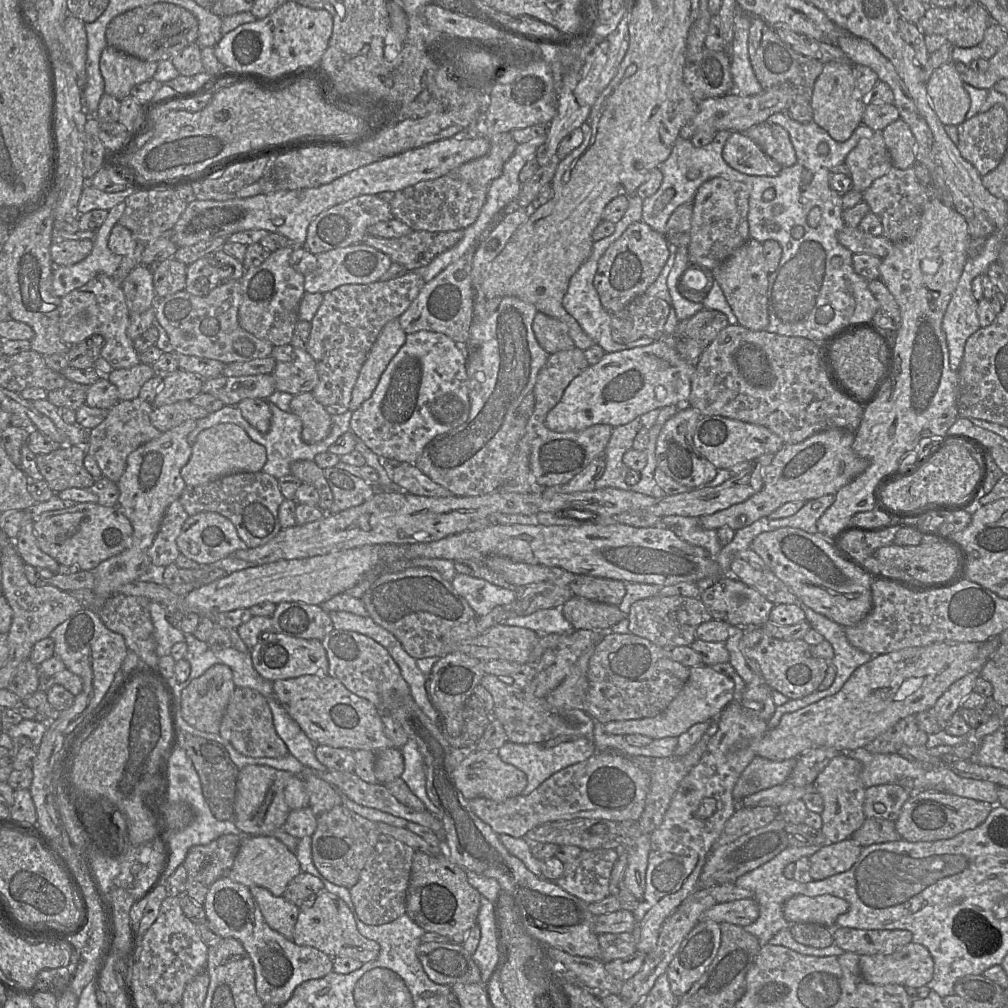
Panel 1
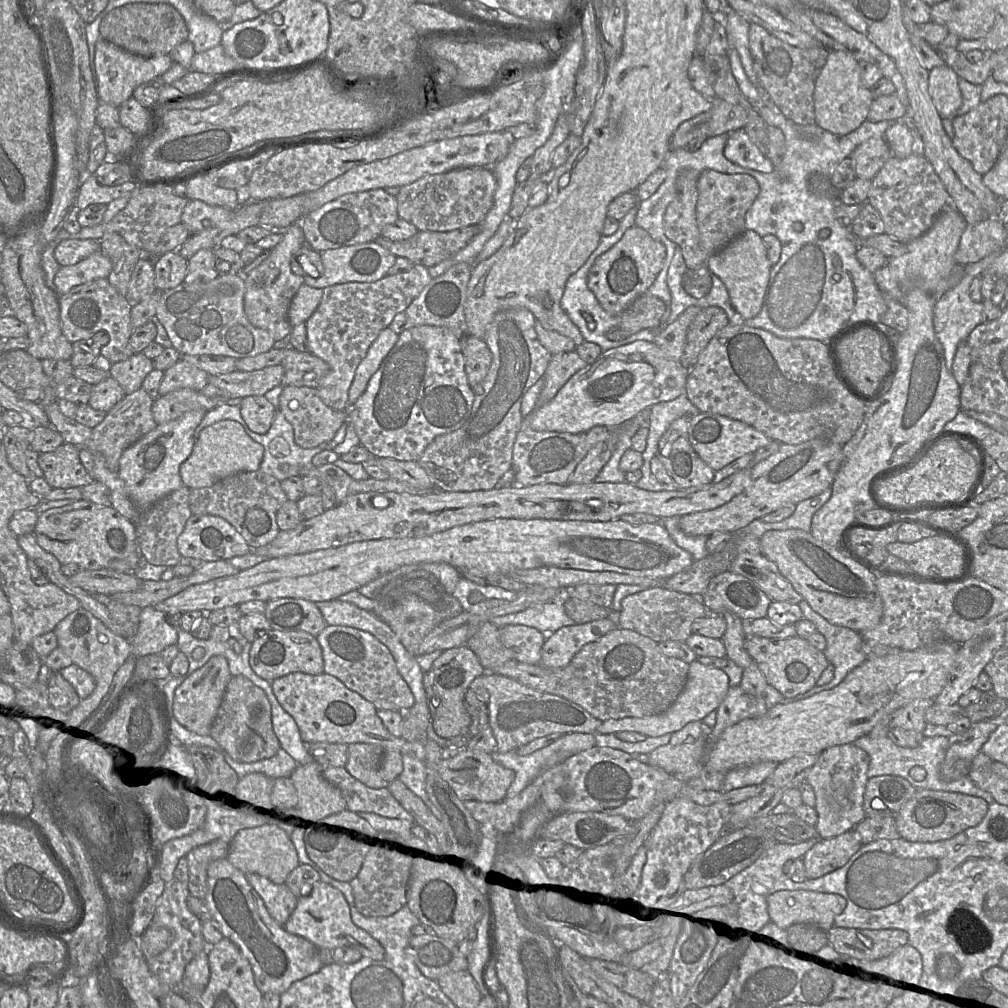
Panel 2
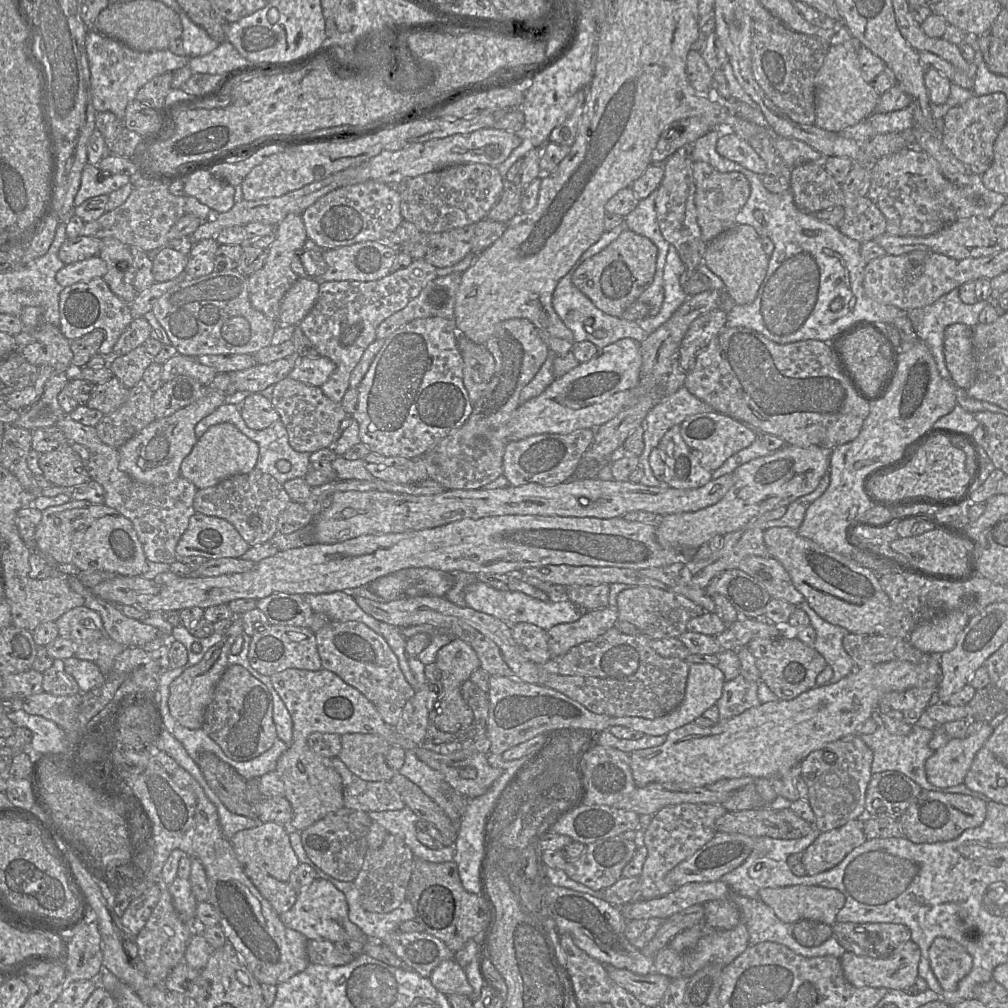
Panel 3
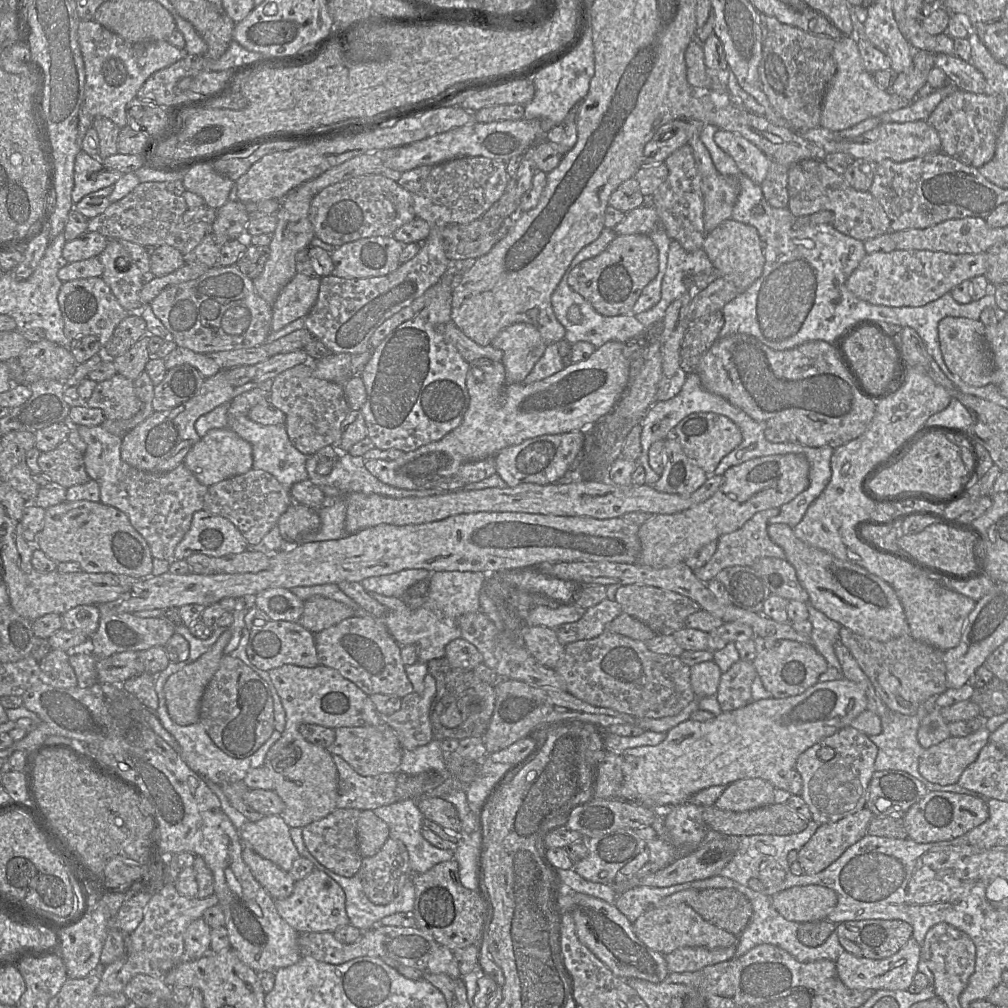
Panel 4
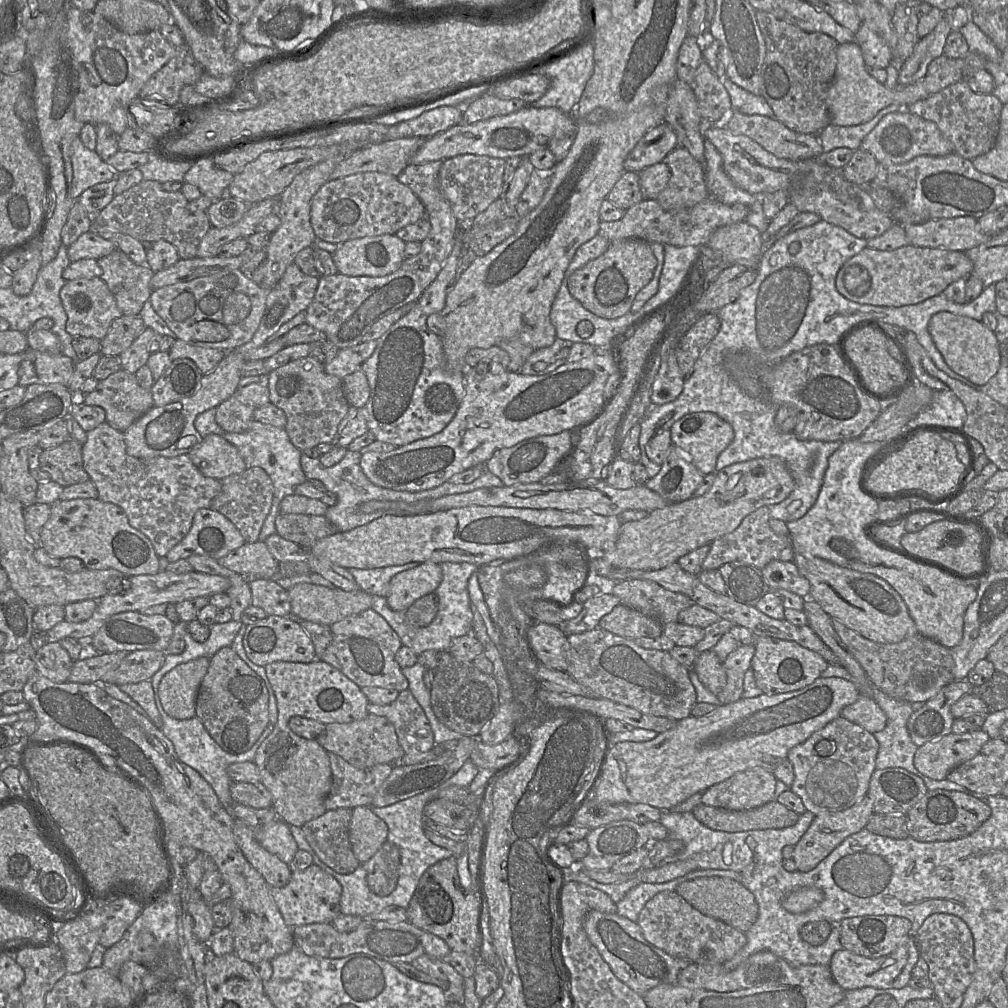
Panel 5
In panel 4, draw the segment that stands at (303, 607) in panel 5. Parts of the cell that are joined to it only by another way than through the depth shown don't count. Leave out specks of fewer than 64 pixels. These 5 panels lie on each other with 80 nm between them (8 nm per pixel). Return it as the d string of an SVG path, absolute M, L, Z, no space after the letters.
M313 596L304 601L304 610L298 623L315 634L354 615L355 611L341 602Z

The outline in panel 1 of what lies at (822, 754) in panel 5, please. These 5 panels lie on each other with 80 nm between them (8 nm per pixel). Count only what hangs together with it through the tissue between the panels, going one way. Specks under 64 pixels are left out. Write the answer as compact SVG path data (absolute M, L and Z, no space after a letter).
M846 752L836 755L818 774L813 782L815 791L823 799L821 831L829 843L850 838L866 819L864 813L865 790L861 781L862 764Z

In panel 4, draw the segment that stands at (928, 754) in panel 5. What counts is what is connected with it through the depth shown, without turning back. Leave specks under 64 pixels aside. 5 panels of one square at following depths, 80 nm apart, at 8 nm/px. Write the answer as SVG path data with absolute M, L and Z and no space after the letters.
M982 726L976 732L963 737L950 736L923 752L919 759L918 770L929 782L939 785L956 784L963 771L976 760L981 749L989 743L991 732Z

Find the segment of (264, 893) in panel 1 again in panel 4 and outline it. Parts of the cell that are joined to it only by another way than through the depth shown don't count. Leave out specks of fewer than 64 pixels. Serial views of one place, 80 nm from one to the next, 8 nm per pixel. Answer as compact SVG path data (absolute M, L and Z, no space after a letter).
M246 845L242 848L242 859L255 879L274 900L285 899L291 895L295 881L289 872L282 870Z

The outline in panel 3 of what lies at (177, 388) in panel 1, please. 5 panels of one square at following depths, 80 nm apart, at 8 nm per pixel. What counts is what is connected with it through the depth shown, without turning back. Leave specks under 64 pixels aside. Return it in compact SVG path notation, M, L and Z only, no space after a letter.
M177 353L162 365L162 384L183 375L196 379L208 386L218 373L211 367L198 362L196 357Z

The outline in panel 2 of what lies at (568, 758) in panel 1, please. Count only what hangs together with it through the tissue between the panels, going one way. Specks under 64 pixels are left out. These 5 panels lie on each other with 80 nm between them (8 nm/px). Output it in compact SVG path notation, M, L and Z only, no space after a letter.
M569 733L534 753L521 756L516 750L491 753L492 758L516 772L516 779L507 791L507 797L513 797L523 791L542 772L548 770L568 758L596 746L594 734Z

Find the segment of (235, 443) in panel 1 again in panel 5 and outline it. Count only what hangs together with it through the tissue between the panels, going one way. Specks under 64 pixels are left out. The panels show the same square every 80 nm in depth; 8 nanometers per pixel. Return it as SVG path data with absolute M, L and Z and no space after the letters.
M209 434L188 453L200 472L222 480L247 469L239 450L217 434Z

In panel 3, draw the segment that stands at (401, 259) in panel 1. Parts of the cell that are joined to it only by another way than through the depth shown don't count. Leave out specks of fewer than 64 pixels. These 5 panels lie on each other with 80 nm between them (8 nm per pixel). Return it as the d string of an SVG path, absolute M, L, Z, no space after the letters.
M485 218L468 226L443 232L421 233L419 236L398 246L399 252L405 252L412 259L423 259L436 268L453 266L468 254L480 254L497 241L506 231L507 223Z

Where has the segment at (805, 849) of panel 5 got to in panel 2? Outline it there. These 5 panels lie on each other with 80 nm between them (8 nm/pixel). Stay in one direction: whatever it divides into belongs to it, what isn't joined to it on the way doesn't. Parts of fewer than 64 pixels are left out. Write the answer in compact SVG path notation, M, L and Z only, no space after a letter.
M856 829L814 844L802 857L807 877L816 879L843 867L862 847Z

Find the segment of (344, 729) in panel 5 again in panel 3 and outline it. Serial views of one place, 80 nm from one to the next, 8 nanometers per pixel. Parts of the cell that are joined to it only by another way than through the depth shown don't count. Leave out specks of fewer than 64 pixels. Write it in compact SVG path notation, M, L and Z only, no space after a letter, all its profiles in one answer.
M348 733L341 736L339 759L355 775L366 781L390 781L395 775L386 762L391 748L382 737L369 733Z

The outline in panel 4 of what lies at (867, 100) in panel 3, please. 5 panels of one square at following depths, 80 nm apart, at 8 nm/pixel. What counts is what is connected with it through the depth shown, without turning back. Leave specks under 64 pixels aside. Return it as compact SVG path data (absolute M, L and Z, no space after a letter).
M842 36L835 40L833 58L836 72L831 78L822 100L820 126L840 131L877 117L883 112L904 108L913 100L904 99L890 90L879 87L863 65L855 36Z

